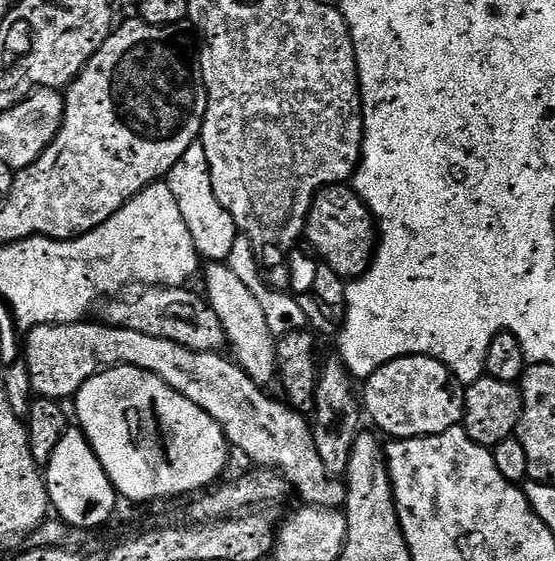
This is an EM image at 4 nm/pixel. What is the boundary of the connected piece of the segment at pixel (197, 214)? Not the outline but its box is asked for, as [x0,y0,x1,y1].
[167,141,239,262]

